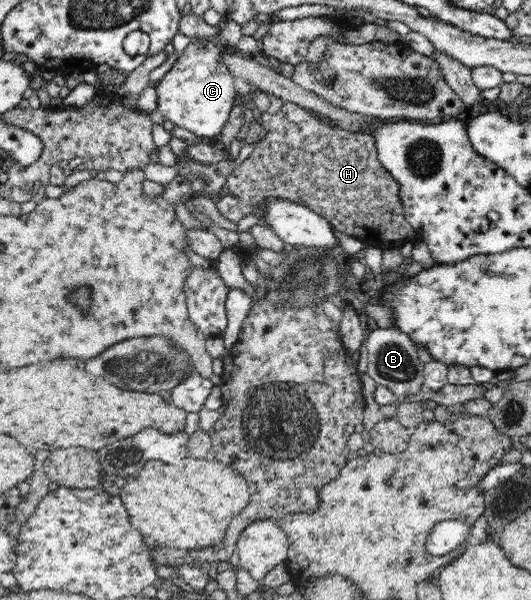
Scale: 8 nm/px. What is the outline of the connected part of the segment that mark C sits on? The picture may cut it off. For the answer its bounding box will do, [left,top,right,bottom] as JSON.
[153,38,238,141]

